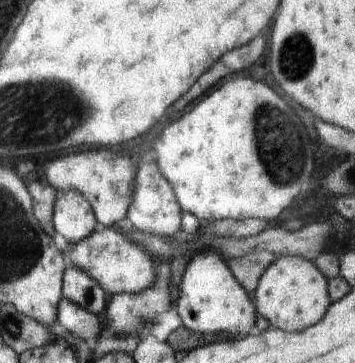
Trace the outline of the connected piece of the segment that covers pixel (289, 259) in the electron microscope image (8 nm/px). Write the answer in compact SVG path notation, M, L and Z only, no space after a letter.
M280 256L262 272L255 289L255 310L279 330L301 332L317 324L332 303L325 278L314 261L299 256Z

